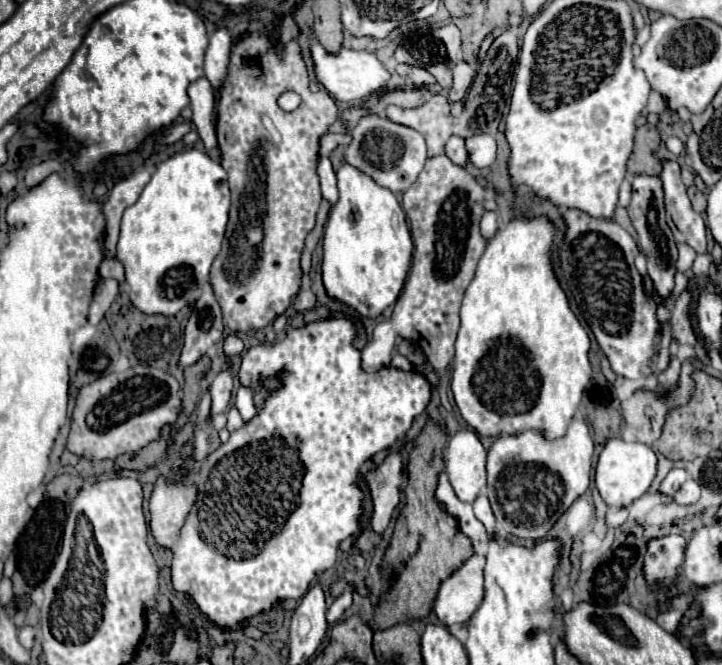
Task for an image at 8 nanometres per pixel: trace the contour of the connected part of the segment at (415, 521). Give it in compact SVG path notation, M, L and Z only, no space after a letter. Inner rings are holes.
M428 420L420 436L416 438L408 460L406 460L406 486L404 486L404 506L394 526L392 540L384 550L382 558L382 574L390 576L392 570L398 572L394 586L380 596L380 604L376 606L376 616L368 620L372 630L384 630L396 624L410 624L430 614L442 578L448 578L456 572L472 554L470 540L462 536L454 528L454 520L446 516L446 512L434 500L434 488L438 472L444 468L442 448L446 444L446 436L434 420Z

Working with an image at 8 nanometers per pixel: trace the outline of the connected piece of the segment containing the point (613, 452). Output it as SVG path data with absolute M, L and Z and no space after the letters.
M610 438L604 450L600 452L594 482L600 492L600 498L608 506L622 508L628 506L632 500L640 498L650 488L654 476L656 476L656 454L646 444L626 442L622 438Z

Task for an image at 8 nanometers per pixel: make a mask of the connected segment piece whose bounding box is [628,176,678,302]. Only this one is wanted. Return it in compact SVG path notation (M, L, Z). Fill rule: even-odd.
M636 176L632 180L632 202L628 206L630 220L638 232L638 246L644 252L648 260L648 274L654 282L656 296L660 296L664 302L670 298L674 290L674 274L676 274L676 260L678 260L678 250L674 236L666 224L664 216L664 192L662 192L662 182L658 176Z

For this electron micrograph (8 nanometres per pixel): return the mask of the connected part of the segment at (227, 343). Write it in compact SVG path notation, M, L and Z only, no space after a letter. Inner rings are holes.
M230 334L230 336L224 340L224 356L226 356L226 358L240 356L242 350L244 350L244 342L242 342L238 336Z

